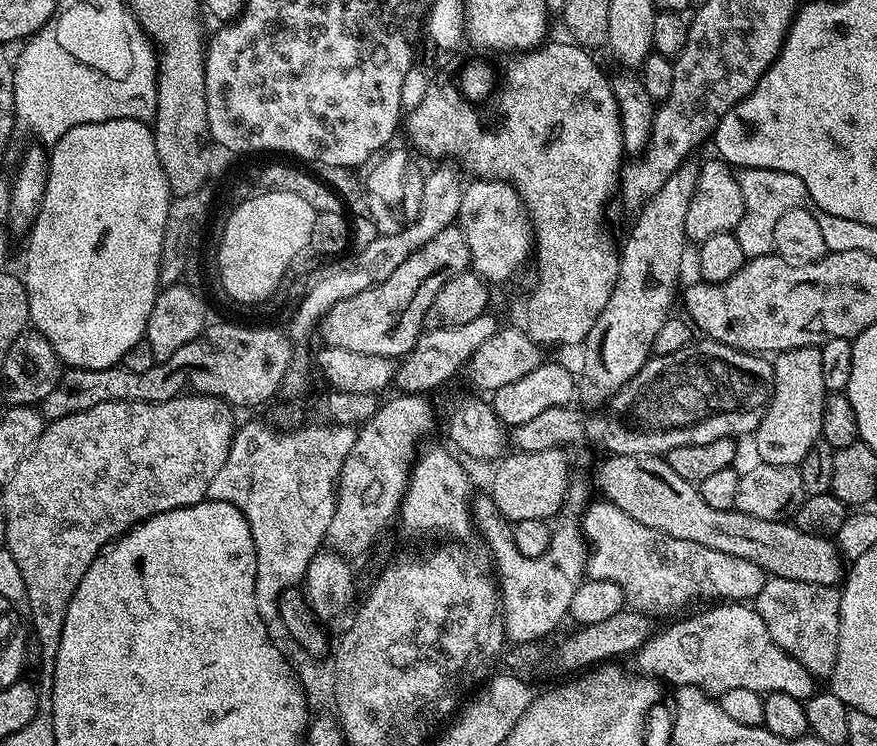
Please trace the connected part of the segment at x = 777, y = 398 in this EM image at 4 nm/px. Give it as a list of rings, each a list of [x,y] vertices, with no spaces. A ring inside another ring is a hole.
[[[819,347],[795,348],[775,357],[774,390],[762,422],[756,427],[754,441],[756,452],[766,464],[791,464],[799,466],[802,458],[820,439],[822,406],[826,389],[822,382],[822,354]]]

